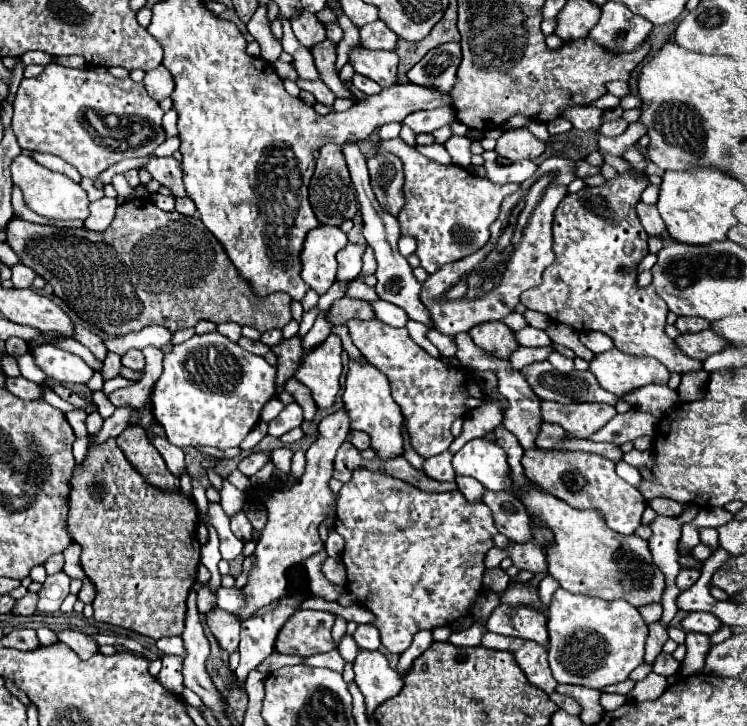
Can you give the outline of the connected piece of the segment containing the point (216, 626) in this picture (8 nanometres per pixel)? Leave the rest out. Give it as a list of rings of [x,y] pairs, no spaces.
[[[217,608],[215,612],[207,614],[207,624],[227,652],[237,652],[237,648],[239,648],[239,620],[233,614]]]

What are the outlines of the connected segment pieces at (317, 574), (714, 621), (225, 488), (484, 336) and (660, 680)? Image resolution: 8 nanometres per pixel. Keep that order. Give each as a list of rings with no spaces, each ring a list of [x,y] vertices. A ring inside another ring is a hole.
[[[325,549],[315,554],[313,558],[309,558],[305,562],[307,570],[309,570],[309,588],[315,596],[327,600],[327,602],[337,602],[339,596],[343,594],[341,586],[331,584],[323,574],[321,574],[321,564],[327,560],[328,554]]]
[[[689,612],[687,618],[683,620],[685,630],[689,632],[703,632],[703,634],[713,634],[721,628],[721,620],[709,612]]]
[[[226,479],[223,481],[222,489],[219,491],[220,505],[227,516],[239,512],[245,504],[245,493],[241,492],[239,488],[229,483]]]
[[[483,322],[481,326],[473,326],[469,334],[479,348],[499,358],[509,358],[511,352],[519,348],[513,330],[509,330],[503,322]]]
[[[649,672],[647,678],[643,678],[641,682],[635,684],[635,688],[627,694],[627,700],[631,702],[647,702],[647,700],[657,700],[665,690],[667,690],[669,682],[663,676],[657,676],[655,672]]]

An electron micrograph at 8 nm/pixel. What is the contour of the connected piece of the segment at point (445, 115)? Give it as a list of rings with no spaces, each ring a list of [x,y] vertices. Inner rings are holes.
[[[439,106],[435,110],[427,110],[427,112],[413,112],[409,114],[403,124],[407,124],[415,134],[431,134],[433,130],[451,124],[455,118],[453,108],[449,106]]]

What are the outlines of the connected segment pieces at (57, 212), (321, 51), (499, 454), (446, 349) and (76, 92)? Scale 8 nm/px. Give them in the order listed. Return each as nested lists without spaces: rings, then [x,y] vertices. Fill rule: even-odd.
[[[21,154],[19,158],[13,160],[11,178],[13,178],[13,184],[17,184],[23,190],[25,204],[41,216],[57,218],[57,220],[85,220],[89,216],[87,192],[77,182],[67,178],[65,174],[43,168],[41,164],[37,164],[33,158],[29,158],[25,154]]]
[[[325,38],[325,42],[317,44],[311,48],[311,54],[315,58],[315,68],[319,72],[319,78],[327,84],[327,88],[339,96],[339,98],[353,98],[353,94],[345,88],[345,84],[339,80],[333,64],[335,64],[335,58],[337,58],[337,52],[335,52],[337,44],[331,42],[329,38]]]
[[[485,438],[467,442],[453,456],[453,468],[457,474],[479,480],[491,492],[503,492],[509,486],[509,464],[505,450]]]
[[[429,330],[429,332],[427,332],[427,338],[431,340],[431,344],[437,346],[437,350],[441,352],[441,356],[451,358],[451,356],[457,352],[453,338],[449,338],[449,336],[445,336],[445,334],[437,332],[437,330]]]
[[[49,64],[37,78],[23,78],[15,96],[13,110],[15,114],[11,126],[23,150],[55,154],[65,162],[69,162],[71,166],[75,166],[83,178],[91,180],[95,180],[103,170],[107,170],[109,166],[113,166],[123,158],[147,156],[151,152],[137,152],[133,148],[127,148],[125,152],[109,152],[109,148],[97,144],[89,134],[89,130],[85,128],[87,110],[117,116],[143,114],[143,118],[151,122],[151,132],[153,138],[157,138],[157,146],[165,140],[165,130],[161,126],[165,112],[161,110],[157,100],[149,98],[141,82],[133,82],[131,78],[115,78],[109,72],[97,72],[89,68],[75,70],[65,68],[61,64]]]

